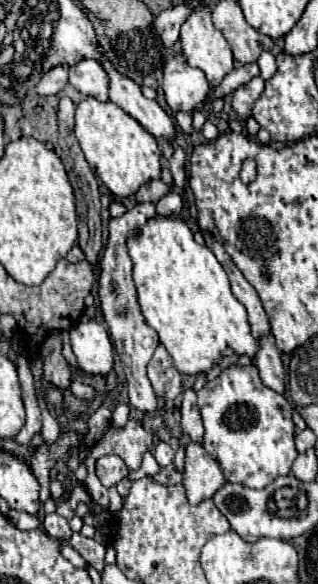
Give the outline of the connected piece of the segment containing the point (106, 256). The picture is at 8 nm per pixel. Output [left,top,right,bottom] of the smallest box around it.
[98,204,158,412]

